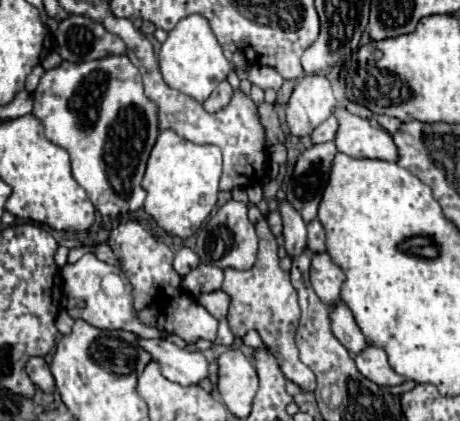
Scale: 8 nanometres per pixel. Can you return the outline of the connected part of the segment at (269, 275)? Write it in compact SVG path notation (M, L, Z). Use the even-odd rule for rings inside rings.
M262 216L256 224L256 234L260 238L260 248L258 248L258 258L256 264L250 270L234 270L226 268L224 270L224 284L222 290L230 294L230 312L228 312L228 322L234 332L234 336L242 338L248 330L258 330L264 346L276 356L284 376L304 390L314 390L316 388L316 378L308 366L304 366L298 358L298 346L294 340L294 332L300 320L300 308L298 308L298 296L294 286L290 284L290 274L280 268L278 260L278 246L276 238L272 236L266 218Z

